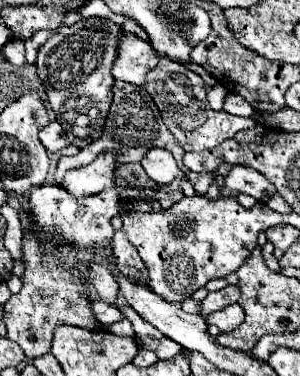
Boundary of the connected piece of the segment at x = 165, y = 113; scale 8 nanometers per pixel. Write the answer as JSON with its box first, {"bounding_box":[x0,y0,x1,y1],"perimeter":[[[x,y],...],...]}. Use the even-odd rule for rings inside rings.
{"bounding_box":[144,57,256,151],"perimeter":[[[160,57],[158,65],[148,71],[144,89],[152,95],[154,103],[160,109],[162,121],[172,131],[172,135],[176,137],[176,141],[182,145],[184,151],[206,151],[210,149],[210,145],[218,145],[226,137],[232,137],[236,131],[242,131],[256,123],[252,117],[242,119],[242,117],[228,115],[224,111],[212,111],[206,101],[206,85],[202,77],[166,57]],[[166,85],[172,89],[166,89]]]}

